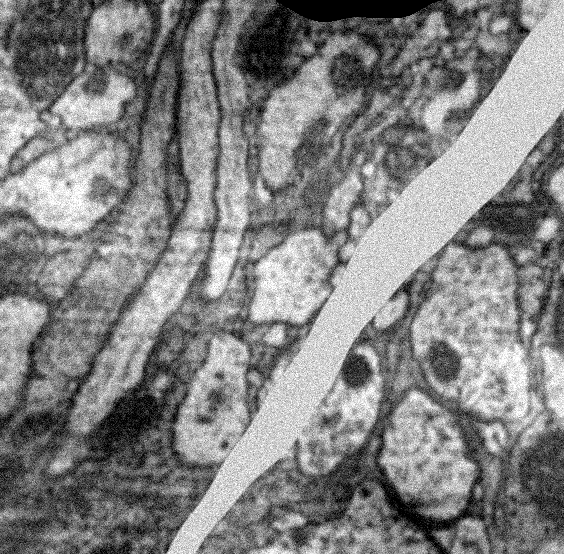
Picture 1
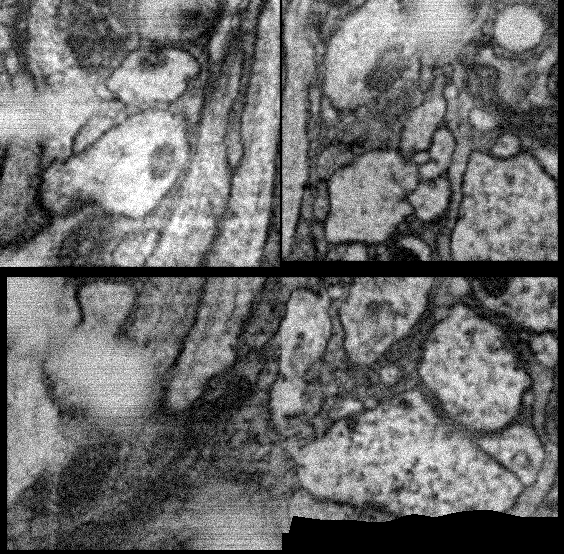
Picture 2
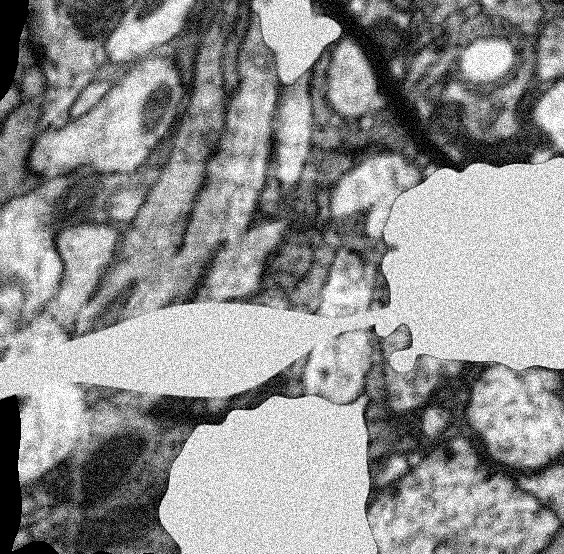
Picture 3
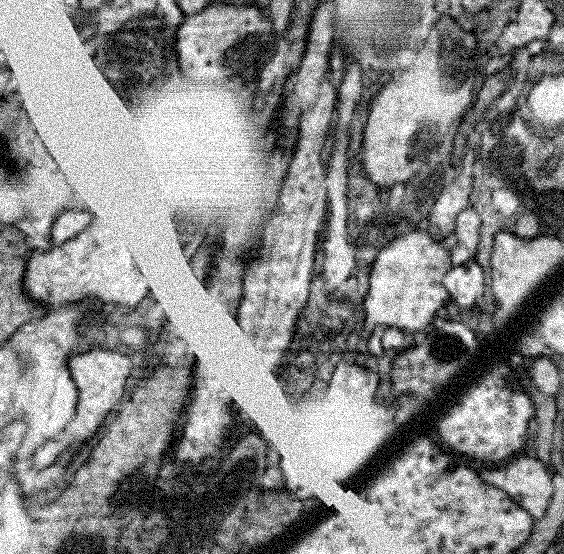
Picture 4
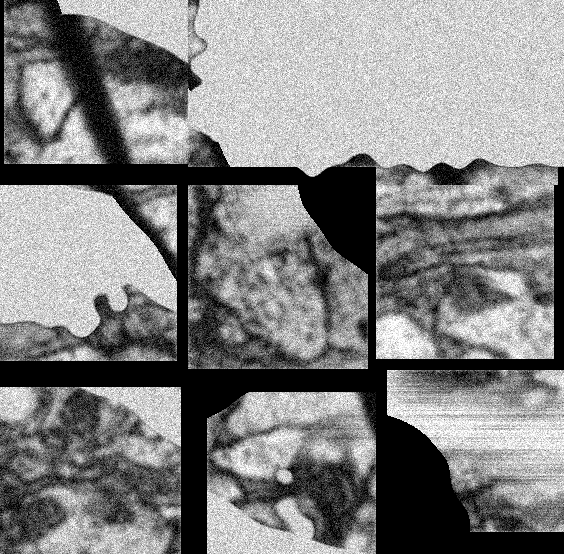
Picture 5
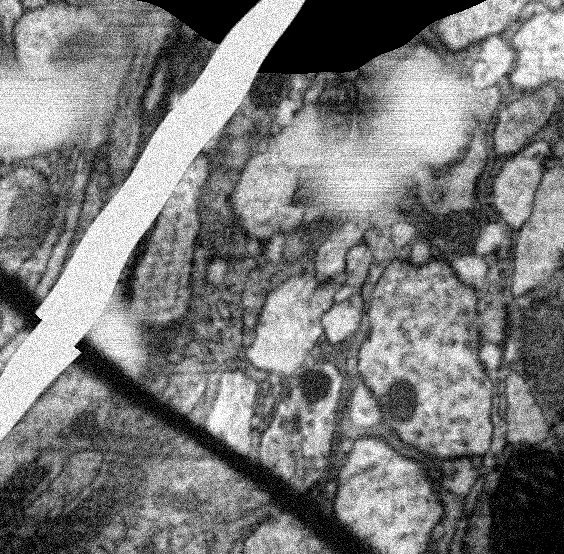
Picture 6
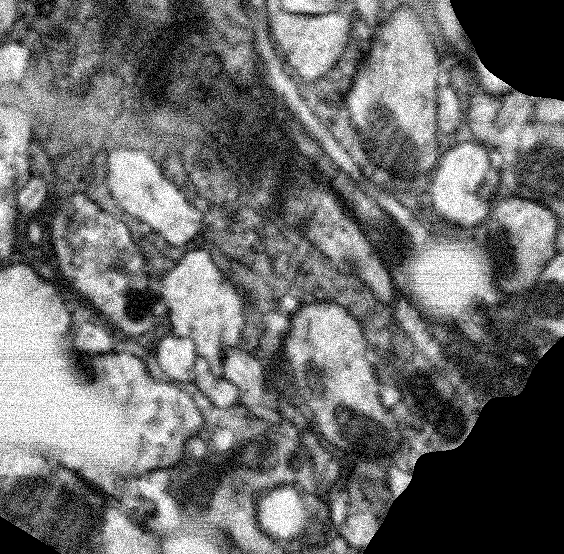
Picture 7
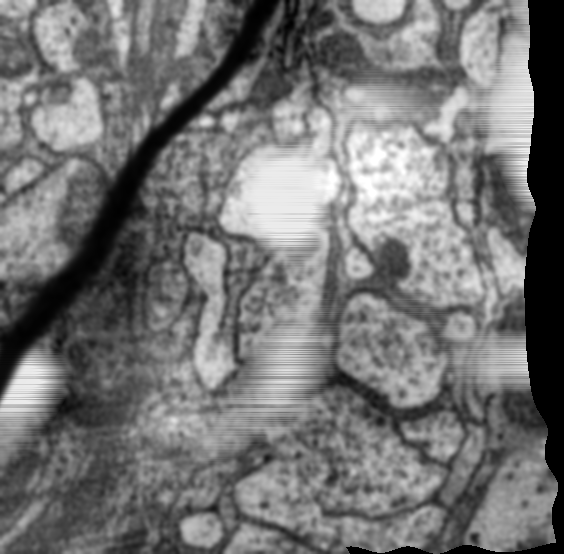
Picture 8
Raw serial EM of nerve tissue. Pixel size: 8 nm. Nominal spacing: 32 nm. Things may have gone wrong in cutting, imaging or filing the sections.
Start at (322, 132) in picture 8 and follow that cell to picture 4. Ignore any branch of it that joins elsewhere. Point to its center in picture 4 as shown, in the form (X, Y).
(468, 225)

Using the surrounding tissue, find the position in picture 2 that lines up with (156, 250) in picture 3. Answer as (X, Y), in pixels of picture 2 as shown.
(175, 311)

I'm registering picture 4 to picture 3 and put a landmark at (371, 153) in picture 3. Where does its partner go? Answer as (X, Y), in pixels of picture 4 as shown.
(402, 226)

